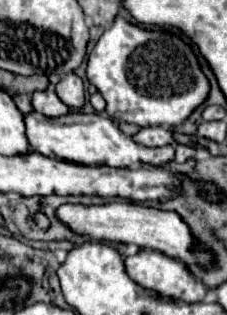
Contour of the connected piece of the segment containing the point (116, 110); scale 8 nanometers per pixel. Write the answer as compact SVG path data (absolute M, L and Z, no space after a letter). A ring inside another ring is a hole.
M125 18L115 22L101 34L87 60L87 80L97 86L107 102L107 114L113 120L147 126L181 126L195 108L199 108L211 90L201 70L199 58L191 44L177 32L145 30L129 24Z

